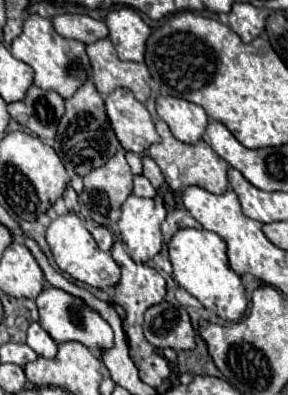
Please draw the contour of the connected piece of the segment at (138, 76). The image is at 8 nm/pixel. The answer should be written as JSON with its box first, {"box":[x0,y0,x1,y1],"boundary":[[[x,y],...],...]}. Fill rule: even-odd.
{"box":[87,38,151,102],"boundary":[[[109,38],[97,40],[87,46],[87,56],[93,66],[93,80],[101,94],[109,94],[115,88],[129,88],[137,100],[147,102],[151,74],[145,64],[121,62]]]}

